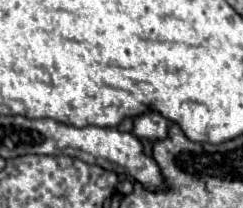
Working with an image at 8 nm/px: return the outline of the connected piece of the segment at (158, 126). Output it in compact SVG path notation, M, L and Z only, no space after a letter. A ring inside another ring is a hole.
M145 112L135 118L133 134L137 138L149 138L149 140L163 140L169 130L169 120L157 112Z

